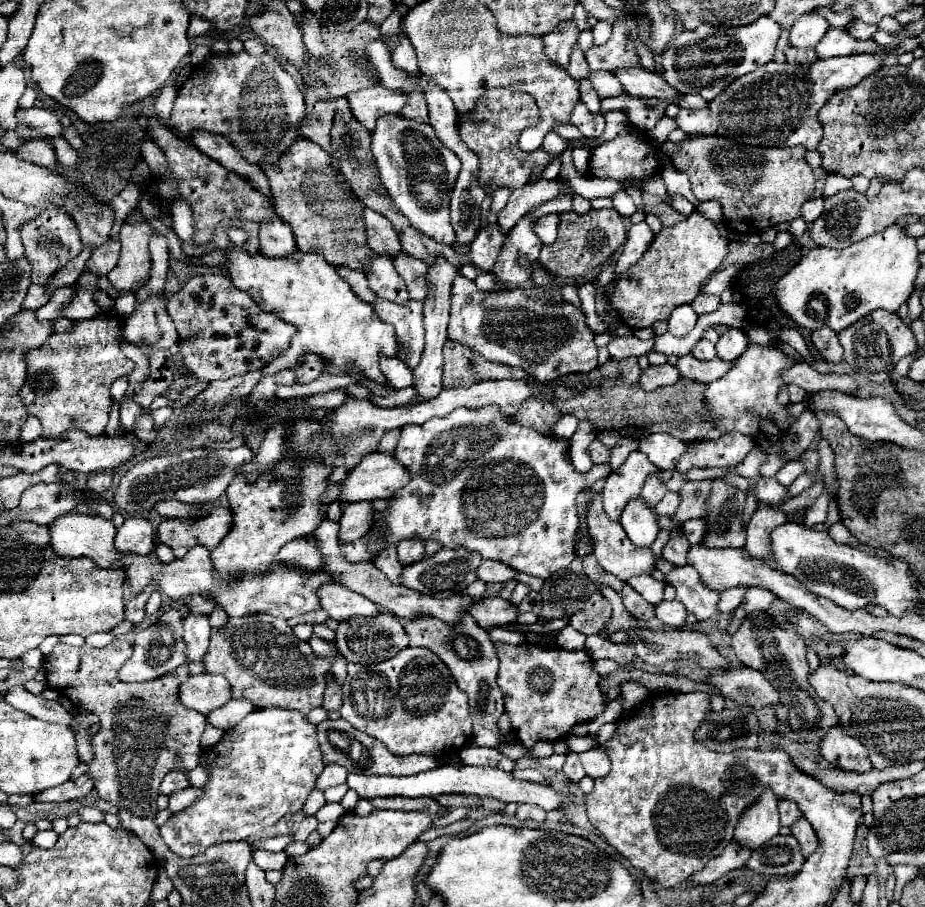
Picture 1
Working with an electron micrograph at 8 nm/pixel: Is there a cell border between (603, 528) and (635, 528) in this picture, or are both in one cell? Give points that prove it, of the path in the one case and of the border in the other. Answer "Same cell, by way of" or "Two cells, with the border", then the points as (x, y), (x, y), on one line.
Two cells, with the border (619, 520), (625, 529), (626, 535), (634, 545), (650, 548)

